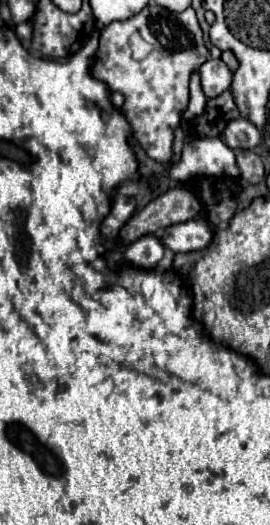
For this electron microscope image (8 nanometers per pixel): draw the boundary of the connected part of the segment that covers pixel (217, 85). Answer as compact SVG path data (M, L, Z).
M209 58L201 68L201 84L203 84L203 92L207 94L207 98L219 96L221 92L229 90L229 84L233 82L233 72L227 68L227 64L223 60L213 60Z

